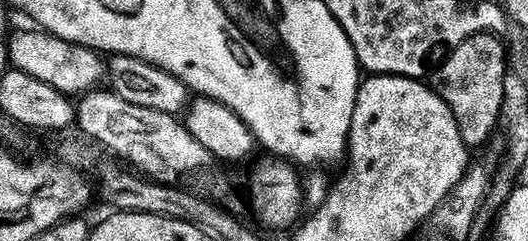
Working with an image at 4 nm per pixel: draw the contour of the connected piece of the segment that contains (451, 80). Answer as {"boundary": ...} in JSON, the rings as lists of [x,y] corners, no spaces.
{"boundary":[[[491,34],[473,35],[460,46],[454,47],[451,53],[438,63],[437,69],[430,75],[429,82],[435,93],[445,100],[449,112],[453,112],[457,128],[461,132],[461,140],[469,148],[479,146],[487,138],[487,133],[500,125],[503,112],[503,97],[505,96],[505,78],[509,73],[509,62],[503,56],[503,46],[498,37]]]}

